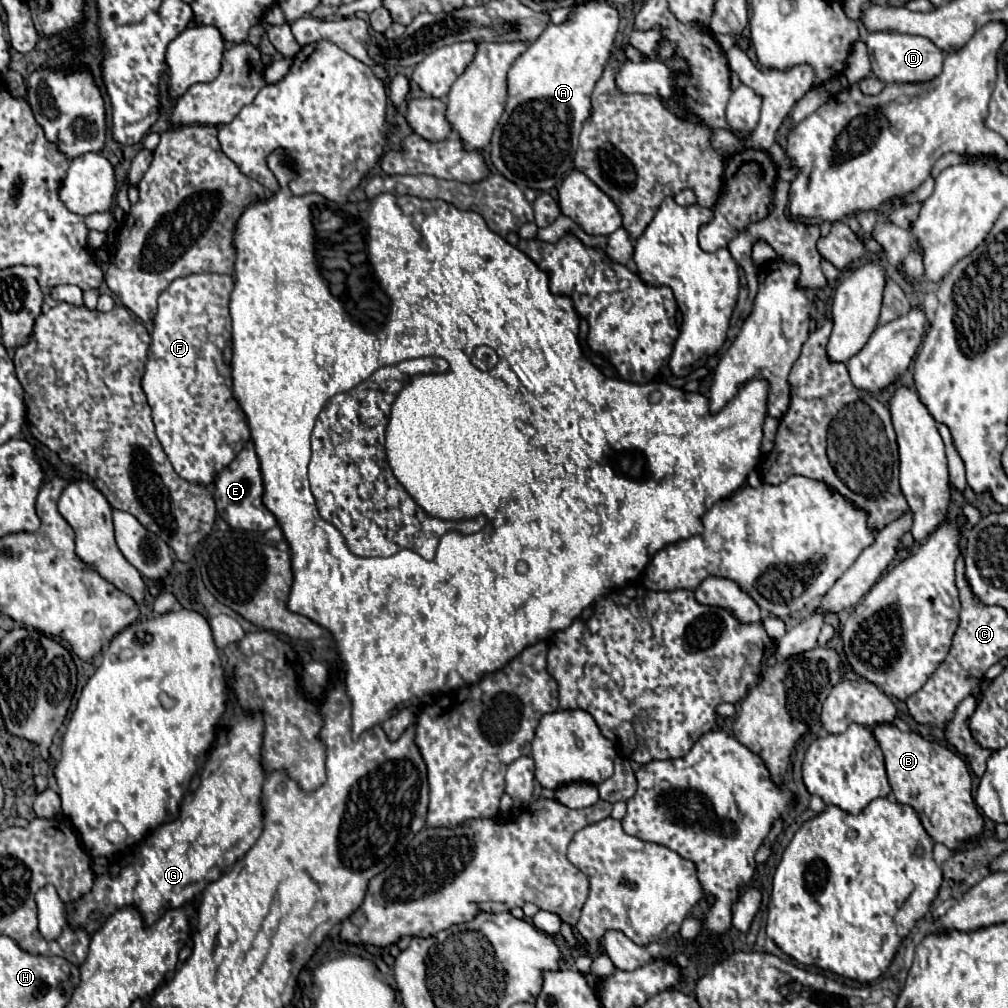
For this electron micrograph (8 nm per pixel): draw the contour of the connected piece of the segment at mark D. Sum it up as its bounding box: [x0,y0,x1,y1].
[867,31,943,83]

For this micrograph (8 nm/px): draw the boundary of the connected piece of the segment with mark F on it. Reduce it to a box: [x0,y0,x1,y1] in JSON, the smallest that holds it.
[141,273,251,485]

